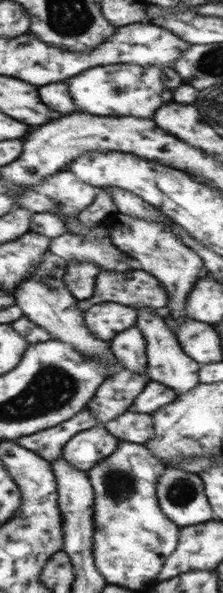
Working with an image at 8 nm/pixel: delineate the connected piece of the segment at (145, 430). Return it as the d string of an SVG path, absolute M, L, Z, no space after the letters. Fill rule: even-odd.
M127 410L104 426L115 438L145 444L154 435L151 414Z

